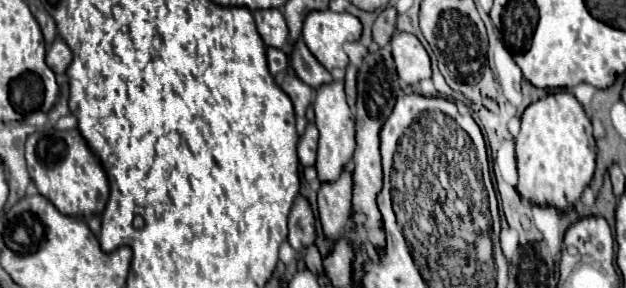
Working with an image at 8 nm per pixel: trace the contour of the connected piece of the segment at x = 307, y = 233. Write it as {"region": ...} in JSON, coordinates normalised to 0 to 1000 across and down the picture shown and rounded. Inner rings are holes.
{"region":[[[476,677],[470,691],[470,719],[460,753],[460,844],[482,872],[489,851],[498,851],[505,837],[505,753],[498,740],[498,719],[489,684]]]}

